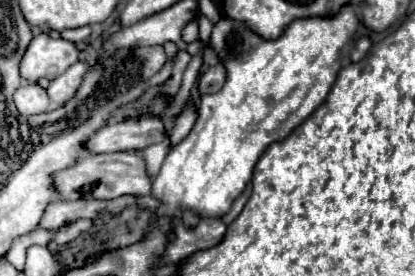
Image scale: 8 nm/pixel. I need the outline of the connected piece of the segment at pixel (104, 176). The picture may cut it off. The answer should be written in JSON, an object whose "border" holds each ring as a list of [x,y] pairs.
{"border":[[[139,151],[133,153],[111,153],[111,155],[81,155],[71,167],[55,171],[51,175],[51,185],[65,201],[81,199],[79,187],[97,181],[99,185],[93,189],[91,195],[85,195],[85,199],[115,199],[121,195],[149,195],[151,193],[151,179],[145,173],[145,159]]]}

